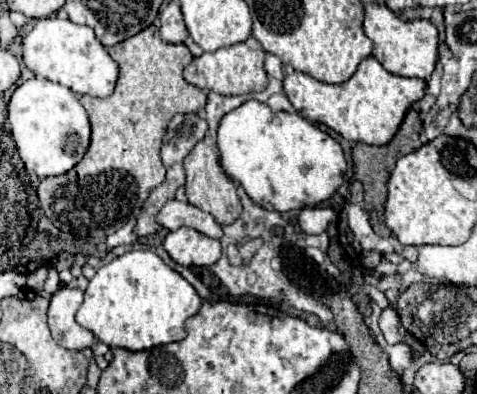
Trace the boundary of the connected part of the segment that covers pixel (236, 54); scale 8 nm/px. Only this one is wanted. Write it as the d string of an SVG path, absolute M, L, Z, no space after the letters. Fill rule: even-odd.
M252 36L242 43L236 43L232 47L218 49L214 53L202 53L200 57L194 57L194 61L184 69L184 79L204 91L216 91L222 95L242 95L242 93L254 93L264 91L268 85L268 77L264 71L264 49Z

